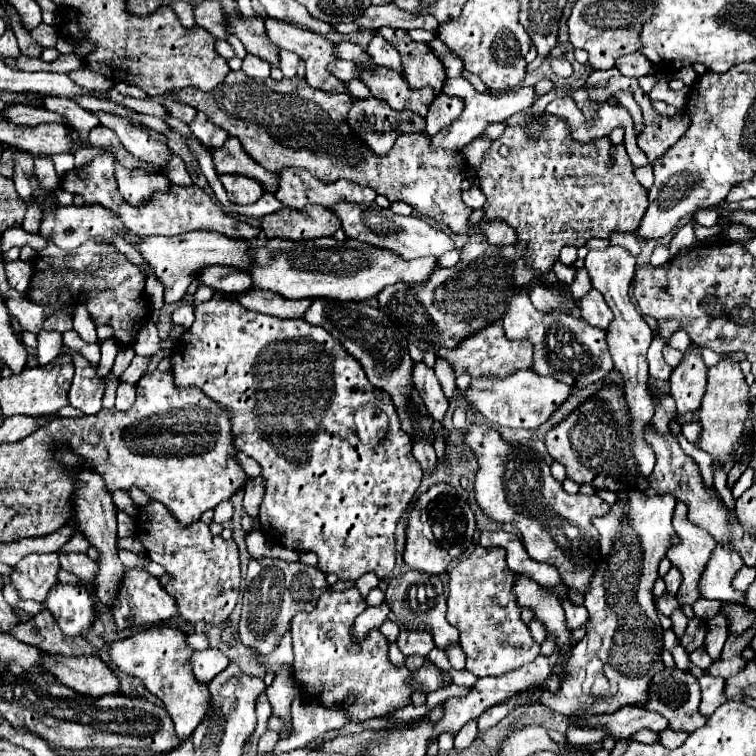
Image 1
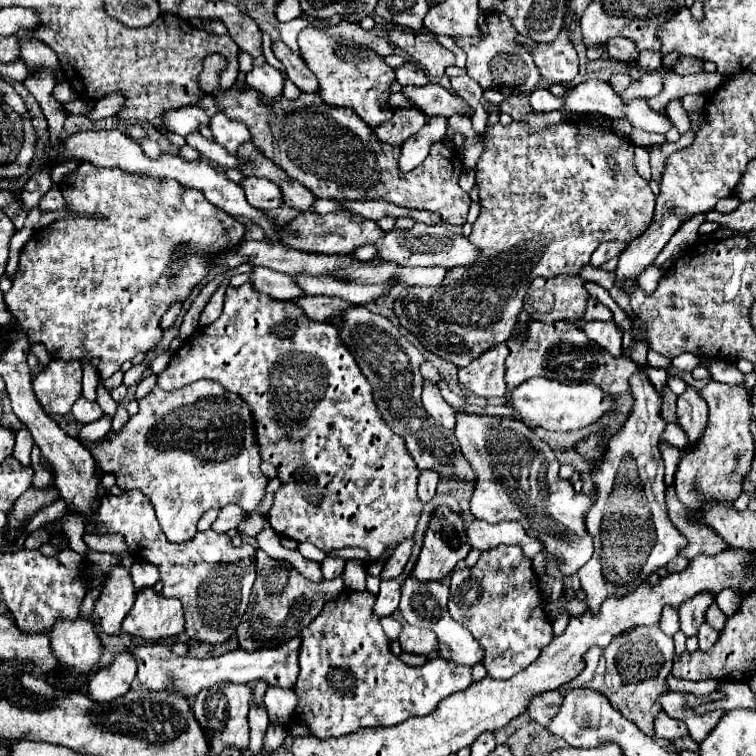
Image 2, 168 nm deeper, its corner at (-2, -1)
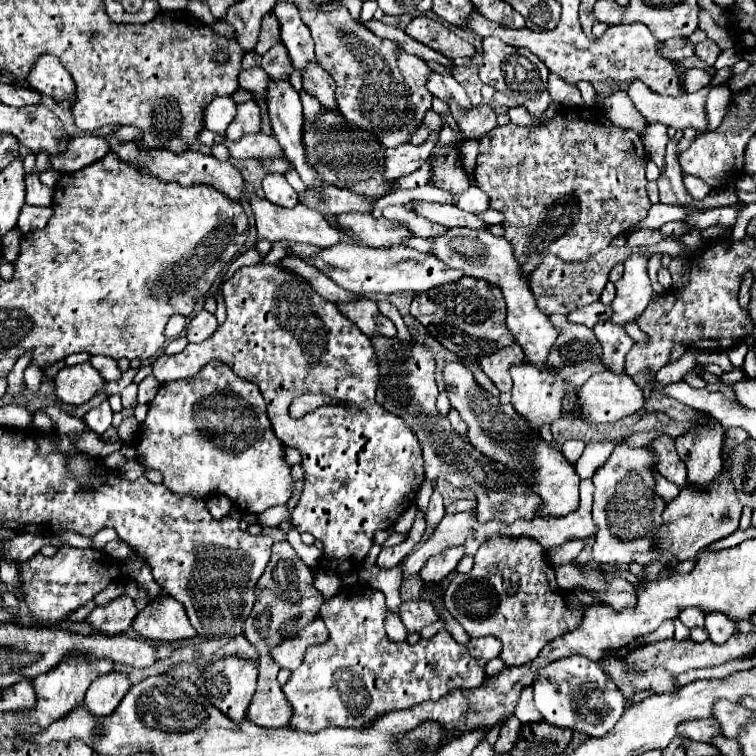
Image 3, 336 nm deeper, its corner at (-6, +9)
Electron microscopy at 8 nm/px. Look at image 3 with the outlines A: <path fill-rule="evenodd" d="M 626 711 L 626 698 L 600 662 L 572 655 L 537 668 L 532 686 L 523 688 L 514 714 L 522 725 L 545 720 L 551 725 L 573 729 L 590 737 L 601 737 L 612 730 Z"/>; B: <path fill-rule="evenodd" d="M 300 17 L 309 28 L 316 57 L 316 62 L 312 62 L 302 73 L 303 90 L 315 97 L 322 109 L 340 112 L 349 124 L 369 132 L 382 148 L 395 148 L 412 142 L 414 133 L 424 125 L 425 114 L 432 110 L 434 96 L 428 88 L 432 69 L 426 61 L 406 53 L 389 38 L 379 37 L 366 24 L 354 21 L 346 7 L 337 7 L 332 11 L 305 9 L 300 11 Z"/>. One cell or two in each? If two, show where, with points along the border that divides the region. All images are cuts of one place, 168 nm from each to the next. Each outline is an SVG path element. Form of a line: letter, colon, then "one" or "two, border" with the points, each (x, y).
A: two, border (531, 686), (533, 703), (542, 719)
B: two, border (316, 61), (334, 81), (334, 97), (338, 111)

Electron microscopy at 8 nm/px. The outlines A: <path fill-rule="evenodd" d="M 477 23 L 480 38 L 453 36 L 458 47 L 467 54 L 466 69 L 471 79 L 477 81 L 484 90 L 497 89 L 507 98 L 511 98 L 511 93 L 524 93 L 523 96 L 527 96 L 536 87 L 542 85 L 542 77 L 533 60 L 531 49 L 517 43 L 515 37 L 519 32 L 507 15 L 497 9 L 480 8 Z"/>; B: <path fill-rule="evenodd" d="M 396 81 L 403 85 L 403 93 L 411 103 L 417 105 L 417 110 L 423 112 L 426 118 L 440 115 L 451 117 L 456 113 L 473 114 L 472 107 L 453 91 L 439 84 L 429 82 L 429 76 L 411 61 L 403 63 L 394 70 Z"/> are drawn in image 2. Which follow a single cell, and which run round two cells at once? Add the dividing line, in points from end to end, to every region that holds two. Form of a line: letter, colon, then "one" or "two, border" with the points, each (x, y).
A: one
B: two, border (430, 82), (421, 85), (407, 84), (403, 86)

